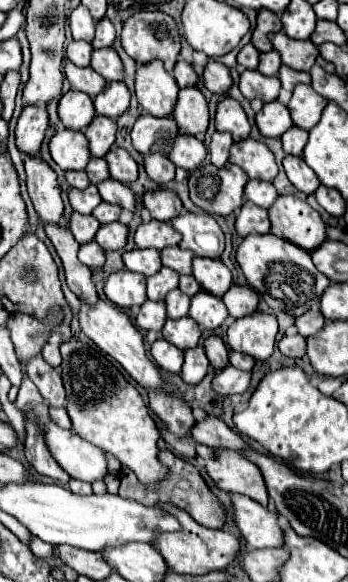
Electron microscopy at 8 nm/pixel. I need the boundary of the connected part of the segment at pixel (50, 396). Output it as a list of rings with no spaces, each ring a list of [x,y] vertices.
[[[36,355],[34,359],[28,361],[26,365],[28,377],[34,381],[38,387],[40,395],[48,403],[48,407],[66,407],[66,391],[60,379],[60,369],[50,367],[42,355]]]

